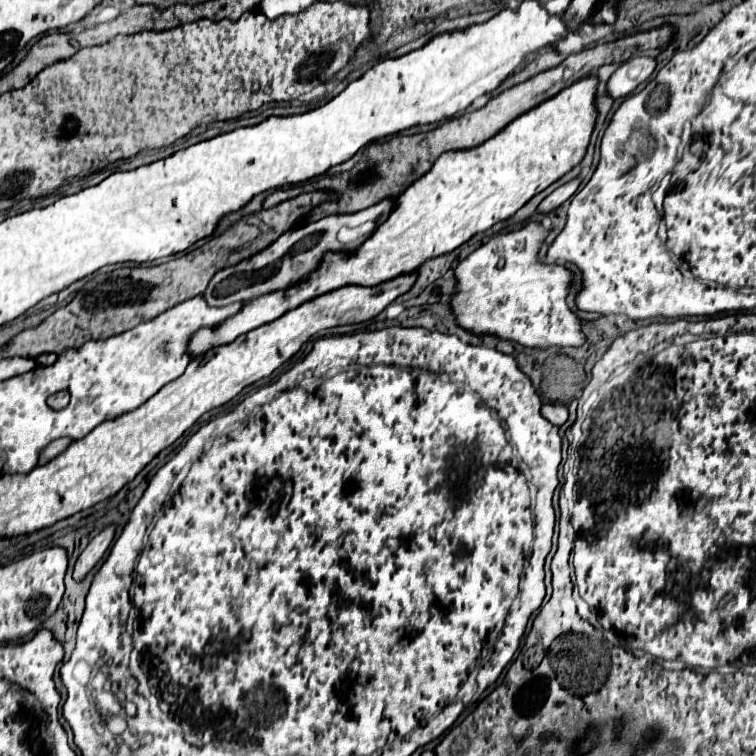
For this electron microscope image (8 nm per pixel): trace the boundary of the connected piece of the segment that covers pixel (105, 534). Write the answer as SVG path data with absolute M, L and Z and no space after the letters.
M109 524L107 528L103 528L91 542L89 546L81 552L81 556L75 562L75 570L73 570L73 578L79 582L83 580L83 576L103 558L103 554L107 552L109 544L113 542L115 536L115 524Z

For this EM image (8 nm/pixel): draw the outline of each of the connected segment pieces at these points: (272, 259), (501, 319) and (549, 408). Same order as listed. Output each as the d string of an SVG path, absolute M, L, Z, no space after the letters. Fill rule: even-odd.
M389 198L389 200L383 200L383 202L375 204L375 206L371 206L371 208L355 212L355 214L325 216L325 218L321 218L317 222L311 222L311 224L305 224L301 228L289 230L289 232L281 234L273 244L269 244L269 248L261 250L259 254L251 256L249 260L243 260L243 262L239 262L235 266L219 270L211 278L209 286L205 288L203 298L205 298L205 302L209 306L227 306L227 304L233 304L233 302L249 302L249 300L259 298L263 294L287 288L287 286L295 284L297 280L301 280L307 272L317 268L317 264L323 258L323 252L329 252L329 250L353 252L357 248L355 244L341 244L337 240L337 232L343 226L359 226L363 222L381 224L389 216L391 208L393 208L393 200Z
M527 222L519 230L493 236L459 262L449 306L463 330L475 336L497 336L533 350L547 350L551 346L579 348L585 344L583 320L577 318L565 302L573 272L565 266L537 260L549 232L551 228L541 222ZM499 260L505 260L503 268L497 266Z
M543 404L541 414L543 414L545 420L549 420L555 426L563 426L565 420L567 420L567 416L569 416L567 406L563 406L563 404Z

